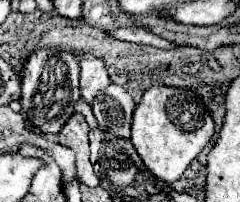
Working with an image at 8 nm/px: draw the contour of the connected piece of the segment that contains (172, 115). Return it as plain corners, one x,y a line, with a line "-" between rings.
152,86
144,92
132,116
132,144
144,166
162,182
178,180
200,150
210,142
214,122
200,96
186,88

